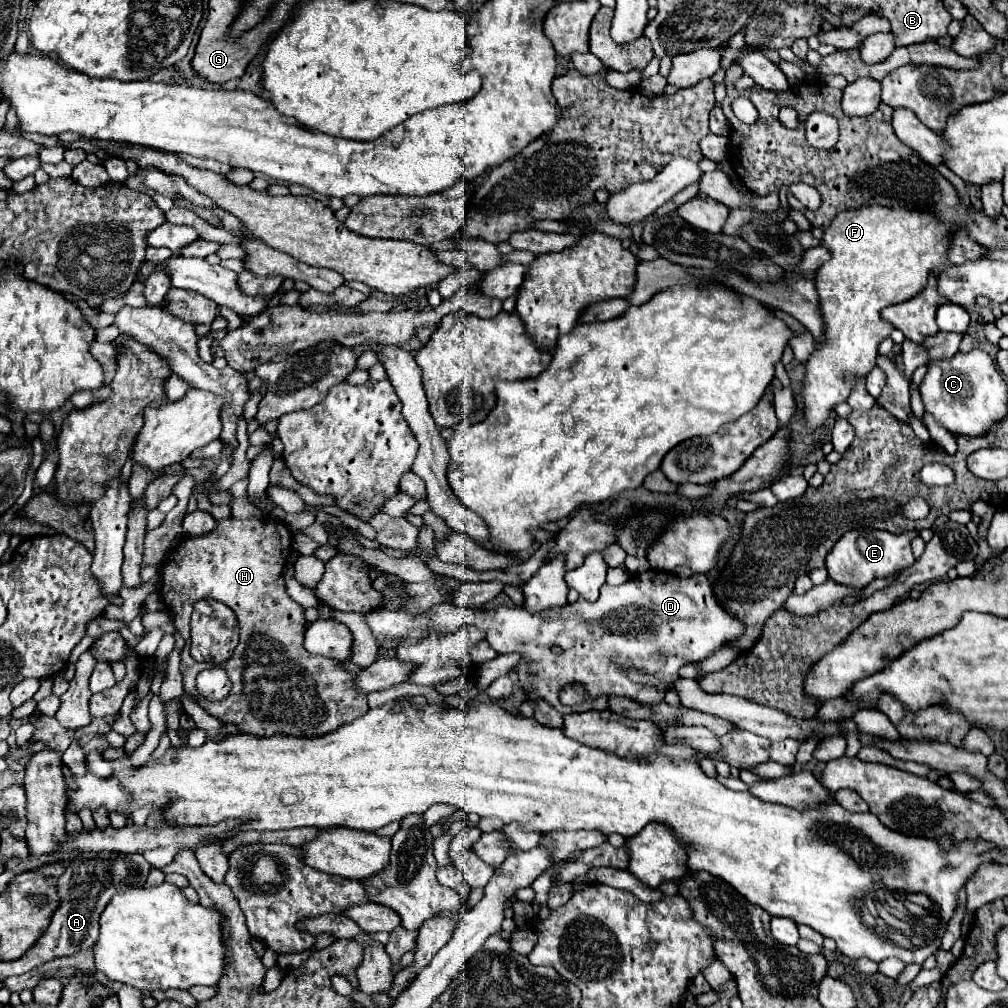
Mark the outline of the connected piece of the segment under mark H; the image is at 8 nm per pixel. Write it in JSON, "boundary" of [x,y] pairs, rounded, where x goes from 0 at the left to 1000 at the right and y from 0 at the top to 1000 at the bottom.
{"boundary":[[[234,513],[214,515],[214,525],[198,531],[198,533],[183,533],[175,547],[169,549],[167,559],[161,561],[161,596],[169,604],[169,610],[173,614],[173,622],[179,626],[179,630],[185,636],[185,642],[181,646],[181,658],[179,666],[183,672],[183,684],[194,691],[196,695],[196,684],[194,684],[194,670],[204,662],[204,658],[196,658],[188,650],[188,610],[192,598],[200,594],[212,594],[222,600],[226,600],[238,620],[238,638],[230,648],[230,654],[226,654],[220,662],[230,676],[228,689],[222,695],[208,697],[206,693],[196,695],[198,701],[202,701],[210,711],[222,715],[222,717],[234,717],[236,725],[240,727],[254,727],[254,729],[272,729],[272,727],[284,727],[284,729],[302,729],[302,731],[313,731],[327,727],[335,723],[339,717],[347,717],[355,709],[361,709],[365,705],[363,689],[351,684],[351,670],[343,668],[333,656],[325,652],[315,652],[306,648],[300,642],[302,626],[304,626],[304,614],[302,604],[290,596],[284,588],[282,574],[280,574],[280,563],[288,551],[290,545],[290,529],[280,521],[278,517],[260,517],[256,513],[242,515],[242,519]]]}

